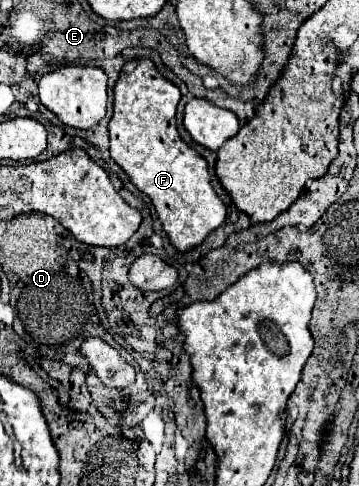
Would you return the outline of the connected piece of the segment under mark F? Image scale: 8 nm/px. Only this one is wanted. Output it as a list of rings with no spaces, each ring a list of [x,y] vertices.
[[[138,57],[128,67],[122,69],[120,79],[114,85],[114,115],[110,119],[108,129],[110,129],[110,157],[124,169],[130,181],[152,199],[162,229],[170,237],[172,245],[178,251],[188,251],[200,245],[208,233],[212,233],[224,223],[226,205],[212,187],[206,159],[198,155],[194,149],[190,149],[178,135],[176,129],[178,101],[180,101],[180,89],[172,81],[164,79],[150,59]]]

